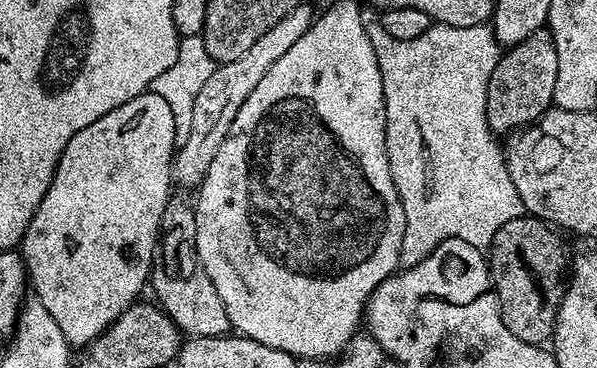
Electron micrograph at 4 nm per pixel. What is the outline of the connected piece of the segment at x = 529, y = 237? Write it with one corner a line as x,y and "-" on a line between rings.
522,214
506,222
492,239
490,275
502,309
500,317
506,330
527,344
544,346
551,341
556,312
564,296
566,256
564,260
564,248
555,234
545,221
531,214

